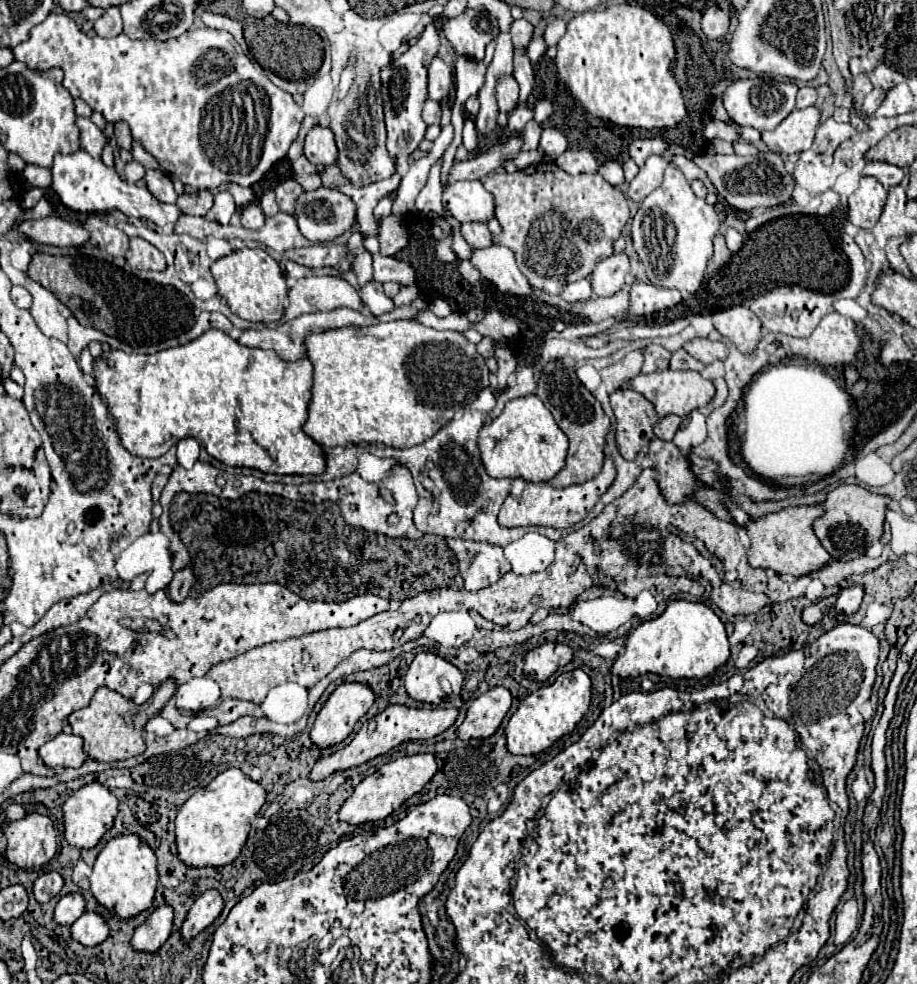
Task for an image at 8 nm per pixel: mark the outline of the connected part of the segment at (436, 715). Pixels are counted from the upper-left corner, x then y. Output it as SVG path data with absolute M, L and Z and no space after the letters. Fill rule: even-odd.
M388 706L386 710L382 710L380 714L376 714L374 718L366 720L362 724L362 728L358 730L358 734L352 738L352 742L326 756L326 758L320 758L312 772L310 772L310 780L318 782L318 780L324 780L326 776L338 772L338 770L348 770L348 768L356 768L360 764L366 764L368 760L380 756L380 754L386 754L388 750L400 746L402 742L408 742L408 740L428 740L428 738L434 738L438 734L442 734L444 730L448 730L458 718L458 710L456 708L432 708L432 710L426 710L426 708L408 708L408 706Z

